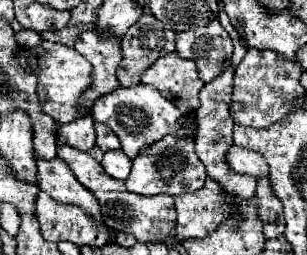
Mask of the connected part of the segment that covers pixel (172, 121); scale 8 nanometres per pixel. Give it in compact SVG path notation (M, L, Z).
M136 85L136 87L118 87L116 91L102 95L94 101L92 105L92 115L96 121L108 125L114 135L120 139L120 149L130 157L138 157L138 153L144 147L154 145L156 141L160 141L166 135L176 135L176 137L192 137L196 139L196 121L188 123L186 121L186 113L182 113L170 99L162 97L158 89L150 87L150 85Z

